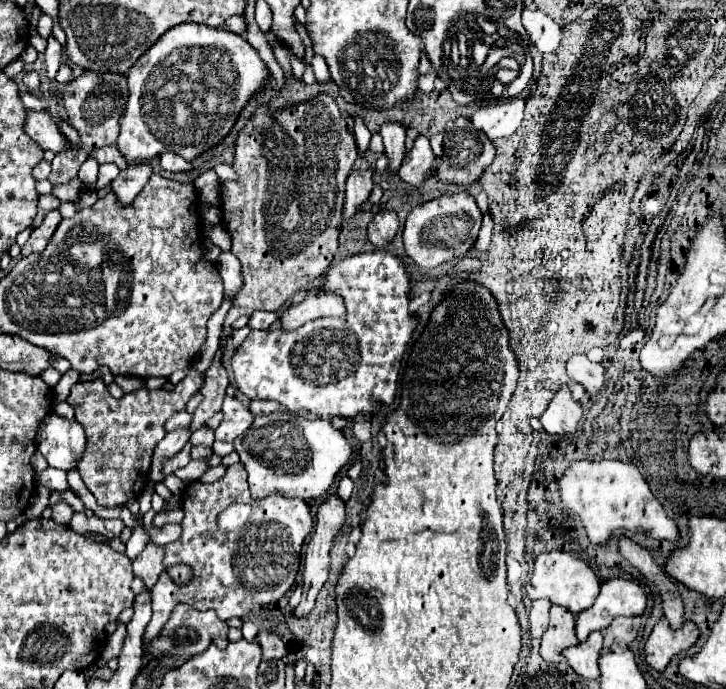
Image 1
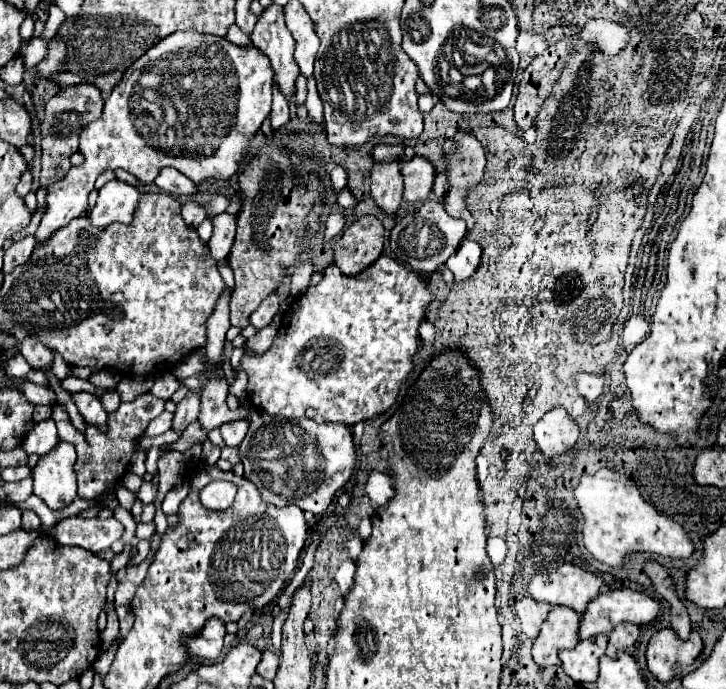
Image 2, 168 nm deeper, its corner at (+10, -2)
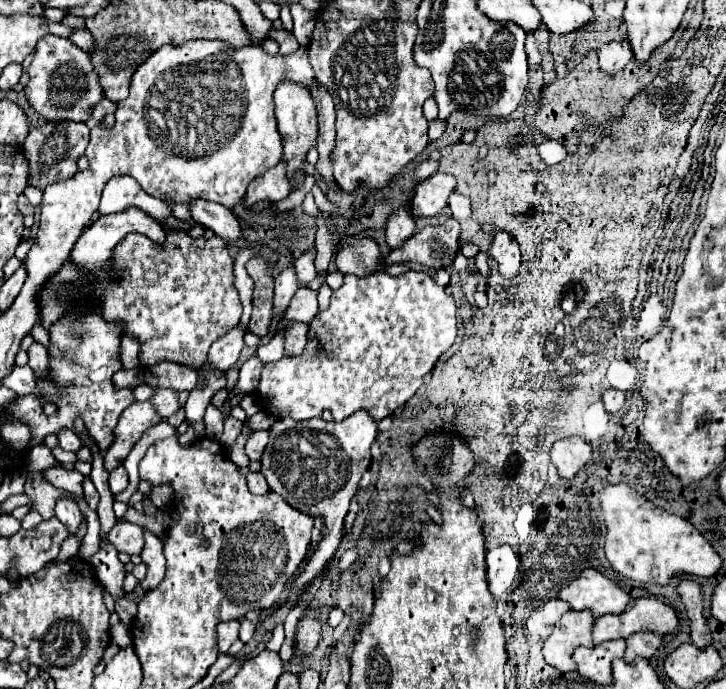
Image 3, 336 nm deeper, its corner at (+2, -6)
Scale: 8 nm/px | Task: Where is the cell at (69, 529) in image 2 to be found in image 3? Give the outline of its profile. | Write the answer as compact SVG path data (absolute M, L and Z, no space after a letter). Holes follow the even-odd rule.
M118 522L110 534L108 534L108 540L116 546L118 552L124 552L124 554L140 554L142 548L144 548L144 532L140 526L136 524L128 524L128 522Z

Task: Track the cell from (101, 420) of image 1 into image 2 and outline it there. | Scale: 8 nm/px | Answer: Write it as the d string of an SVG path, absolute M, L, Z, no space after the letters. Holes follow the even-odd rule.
M140 394L136 400L122 402L116 412L108 414L108 432L102 432L96 424L90 424L90 422L86 422L88 432L76 432L76 428L72 428L72 424L68 424L68 412L64 412L64 408L60 408L60 404L56 404L52 408L52 418L56 420L60 438L66 442L72 442L78 452L74 470L78 474L78 496L80 498L96 500L110 486L114 486L114 484L118 484L118 480L122 480L132 456L136 454L138 438L144 434L150 420L154 420L162 410L164 410L164 400L160 400L152 394Z

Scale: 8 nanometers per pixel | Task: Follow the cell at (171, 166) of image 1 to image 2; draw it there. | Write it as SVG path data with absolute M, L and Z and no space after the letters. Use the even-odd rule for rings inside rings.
M162 168L162 172L158 174L158 178L154 182L158 188L162 188L164 192L170 192L170 194L192 194L192 192L196 192L194 182L188 180L188 176L184 176L182 172L176 172L176 168Z

